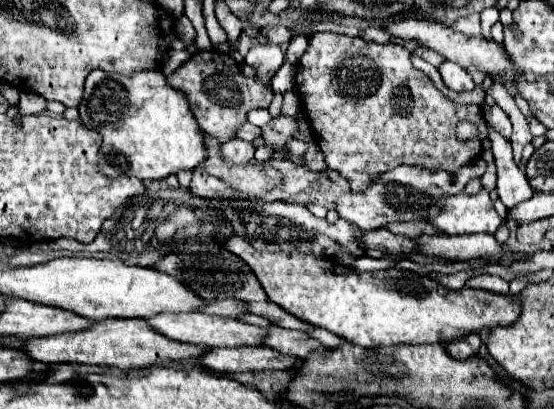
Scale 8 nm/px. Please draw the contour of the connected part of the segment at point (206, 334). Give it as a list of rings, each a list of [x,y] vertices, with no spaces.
[[[160,313],[156,317],[146,319],[156,331],[160,331],[162,335],[176,339],[176,341],[184,341],[184,343],[194,343],[194,345],[204,345],[204,347],[260,347],[264,345],[264,337],[266,337],[266,329],[264,327],[256,327],[256,325],[248,325],[240,319],[232,319],[232,317],[218,317],[218,315],[208,315],[208,313]]]

